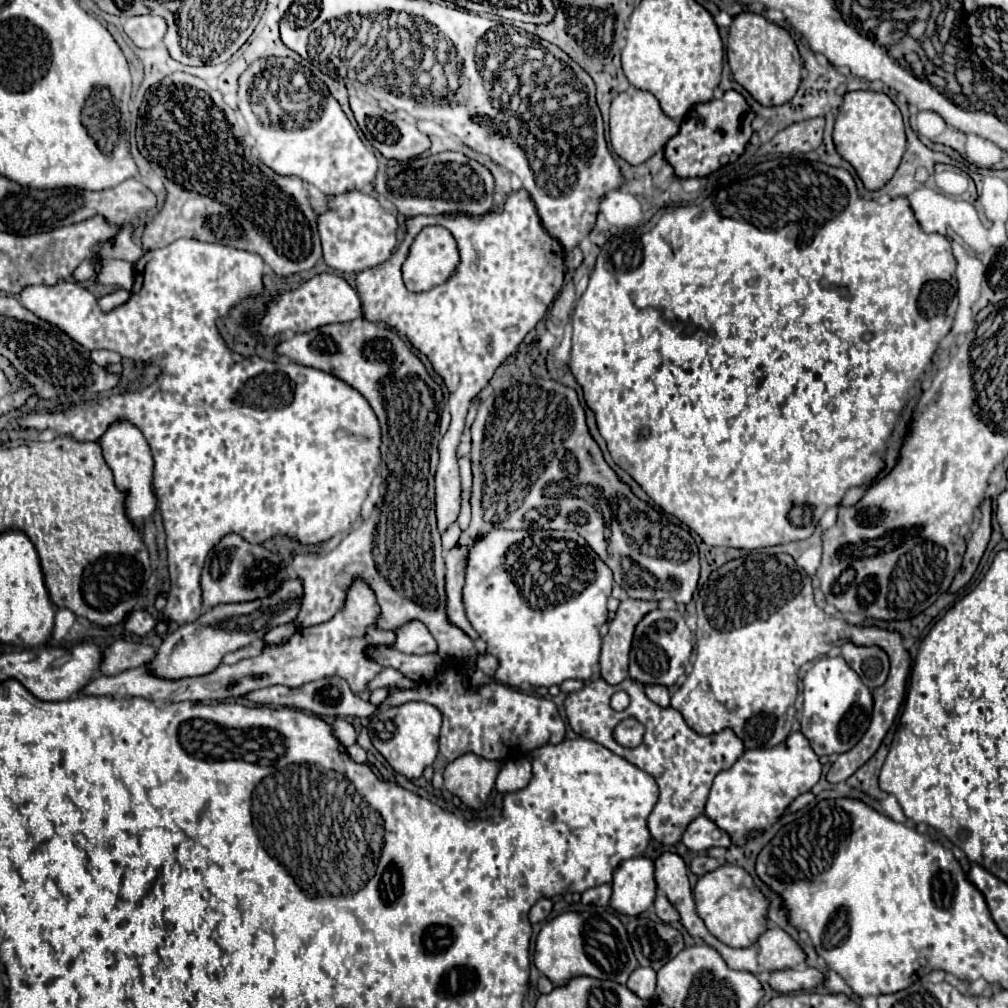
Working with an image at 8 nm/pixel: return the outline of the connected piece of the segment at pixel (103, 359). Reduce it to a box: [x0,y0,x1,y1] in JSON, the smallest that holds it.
[91,349,121,367]

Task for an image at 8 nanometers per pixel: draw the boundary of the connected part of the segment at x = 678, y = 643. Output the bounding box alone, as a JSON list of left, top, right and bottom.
[629,609,693,687]

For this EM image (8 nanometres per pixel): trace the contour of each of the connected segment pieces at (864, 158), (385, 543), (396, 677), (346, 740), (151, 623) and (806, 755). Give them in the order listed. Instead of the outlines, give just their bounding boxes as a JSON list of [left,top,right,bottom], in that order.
[[833,91,905,191],[275,317,475,663],[367,667,415,691],[333,719,357,747],[125,611,167,635],[705,731,819,845]]

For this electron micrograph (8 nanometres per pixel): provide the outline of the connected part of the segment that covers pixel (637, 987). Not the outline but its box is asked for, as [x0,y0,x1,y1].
[627,967,655,1001]

